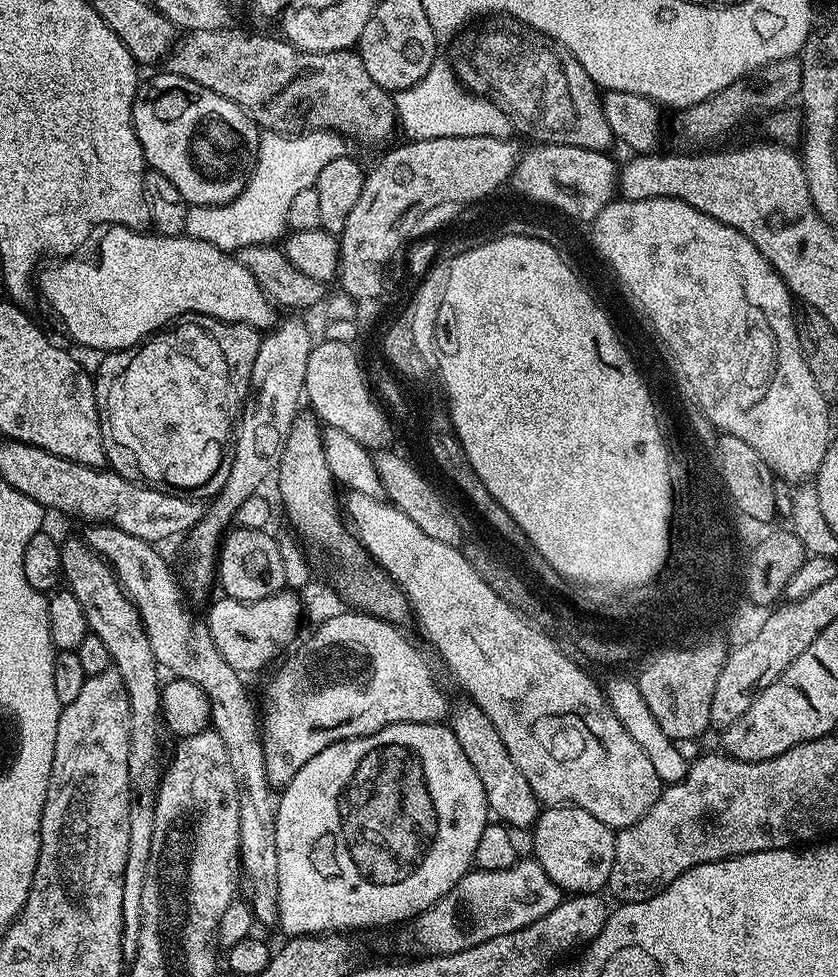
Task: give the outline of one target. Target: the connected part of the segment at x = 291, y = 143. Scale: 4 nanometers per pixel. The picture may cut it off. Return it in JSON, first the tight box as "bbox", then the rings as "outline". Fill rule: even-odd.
{"bbox":[186,130,349,254],"outline":[[[305,130],[299,134],[265,131],[246,186],[228,204],[191,205],[186,216],[187,235],[229,254],[239,253],[246,246],[279,241],[288,228],[286,213],[294,194],[315,188],[319,172],[329,162],[349,155],[348,144],[339,132],[327,130]]]}

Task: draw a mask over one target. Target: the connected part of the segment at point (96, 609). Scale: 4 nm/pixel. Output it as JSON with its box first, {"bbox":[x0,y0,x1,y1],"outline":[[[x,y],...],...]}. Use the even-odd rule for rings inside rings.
{"bbox":[60,539,162,957],"outline":[[[83,539],[68,540],[60,544],[60,570],[63,579],[68,579],[67,591],[82,602],[82,610],[86,610],[86,622],[91,635],[102,638],[106,650],[110,650],[110,658],[118,674],[122,674],[122,682],[126,682],[126,694],[130,698],[130,754],[128,755],[128,773],[130,774],[130,850],[126,850],[126,874],[122,882],[122,950],[125,957],[135,957],[138,950],[138,936],[142,930],[142,890],[146,887],[146,870],[150,870],[150,846],[154,838],[154,822],[156,821],[156,791],[160,789],[162,760],[160,764],[160,732],[162,733],[162,713],[160,710],[160,690],[162,687],[161,673],[154,658],[154,650],[150,650],[150,638],[146,638],[146,630],[142,626],[142,618],[133,606],[124,587],[116,579],[107,560],[94,549],[87,546]]]}

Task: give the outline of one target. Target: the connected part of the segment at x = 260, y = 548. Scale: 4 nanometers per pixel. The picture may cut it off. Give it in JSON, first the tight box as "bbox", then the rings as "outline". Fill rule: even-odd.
{"bbox":[218,526,285,604],"outline":[[[236,526],[223,537],[218,549],[218,588],[223,595],[249,604],[285,591],[285,549],[264,528]]]}

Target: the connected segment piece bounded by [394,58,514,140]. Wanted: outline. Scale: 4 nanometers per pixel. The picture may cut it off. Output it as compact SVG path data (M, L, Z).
M438 58L432 63L422 82L395 93L394 101L399 131L404 131L408 140L467 136L489 136L507 140L513 135L512 117L499 111L489 100L467 91L456 79L456 72L452 69L451 63L444 58Z

